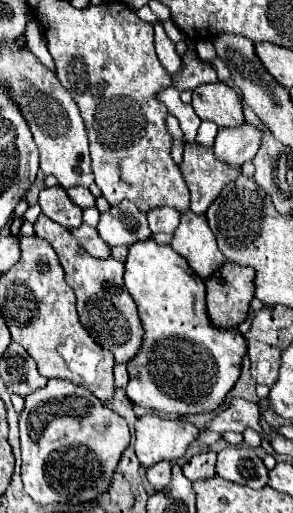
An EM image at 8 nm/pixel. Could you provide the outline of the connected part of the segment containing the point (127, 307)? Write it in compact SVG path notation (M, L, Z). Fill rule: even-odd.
M40 215L40 217L36 219L34 231L36 231L38 237L46 239L46 241L54 247L54 251L56 251L62 267L64 267L66 283L68 283L68 285L74 289L74 293L76 293L80 323L82 323L84 329L90 333L90 337L92 337L100 347L112 351L116 363L126 363L128 359L132 359L132 357L138 353L138 349L140 349L142 335L144 335L144 333L142 333L142 325L140 325L140 319L138 319L136 303L134 303L134 299L130 297L130 293L126 291L126 287L124 287L124 283L122 283L124 263L122 263L122 261L116 261L116 259L112 259L112 257L108 257L108 259L94 259L92 255L88 255L88 253L78 245L78 241L70 235L68 229L60 227L60 225L54 223L52 219L48 219L46 215Z

